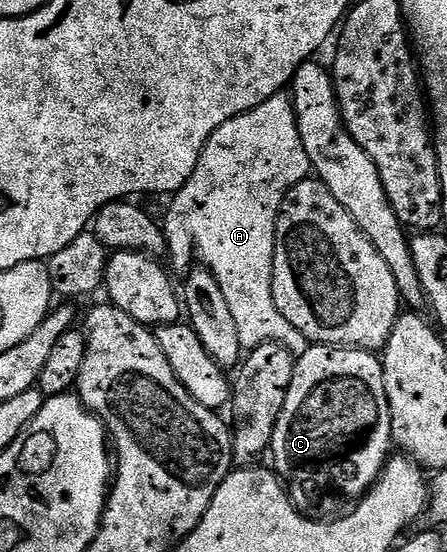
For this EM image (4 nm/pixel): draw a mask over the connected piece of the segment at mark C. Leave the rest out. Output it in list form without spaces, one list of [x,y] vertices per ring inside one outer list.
[[[309,344],[308,350],[296,357],[294,379],[276,421],[270,450],[271,464],[286,482],[288,495],[300,512],[313,519],[328,519],[335,514],[332,513],[335,509],[343,510],[349,503],[359,501],[376,484],[377,477],[390,460],[391,449],[394,449],[392,416],[381,358],[366,349]]]

